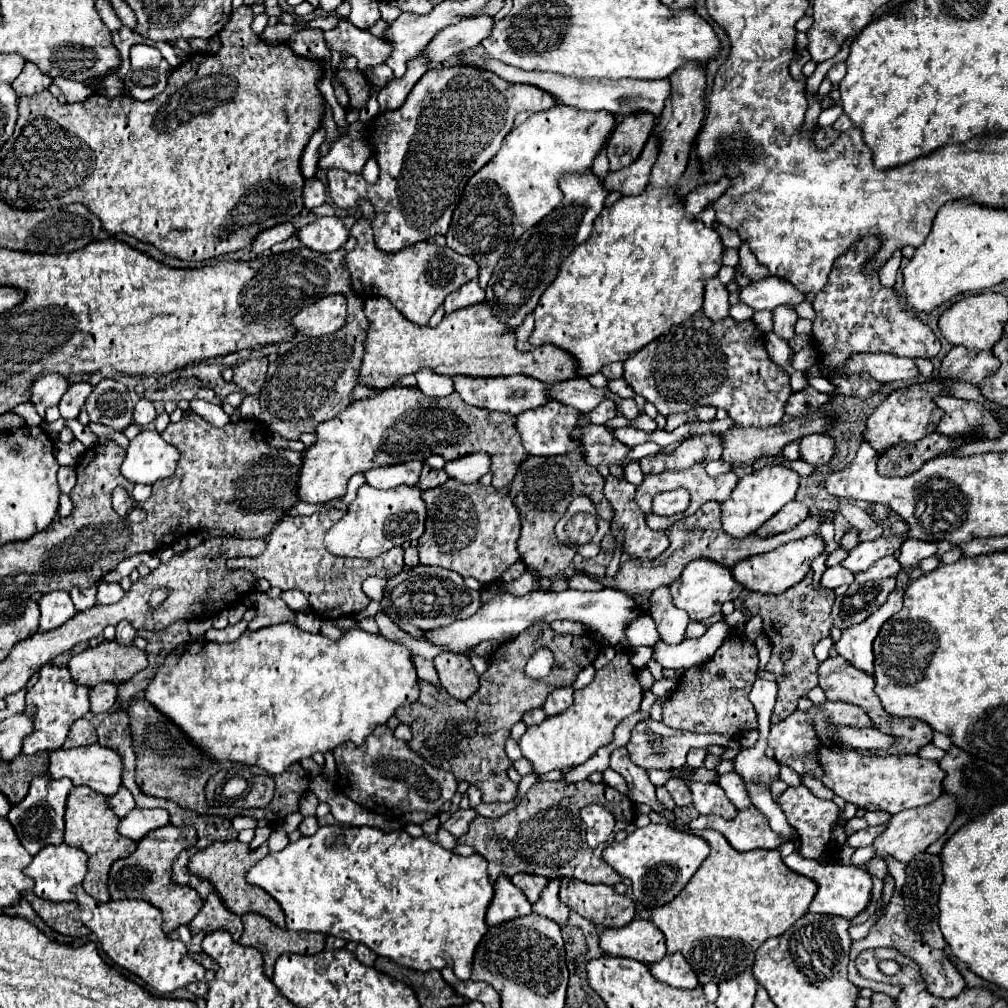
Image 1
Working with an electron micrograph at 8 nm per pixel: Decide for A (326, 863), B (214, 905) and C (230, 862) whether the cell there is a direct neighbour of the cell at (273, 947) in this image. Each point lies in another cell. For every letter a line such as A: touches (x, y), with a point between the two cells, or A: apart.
A: touches (305, 933)
B: touches (242, 928)
C: touches (265, 918)

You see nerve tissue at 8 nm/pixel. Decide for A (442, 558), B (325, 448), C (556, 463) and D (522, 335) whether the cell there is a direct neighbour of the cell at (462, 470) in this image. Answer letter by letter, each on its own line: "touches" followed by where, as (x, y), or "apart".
A: touches (463, 481)
B: touches (472, 452)
C: apart
D: apart

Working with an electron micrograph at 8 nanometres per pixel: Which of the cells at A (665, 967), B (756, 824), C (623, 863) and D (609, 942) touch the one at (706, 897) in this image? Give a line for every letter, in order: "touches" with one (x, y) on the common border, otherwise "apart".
A: touches (688, 965)
B: touches (728, 841)
C: touches (695, 871)
D: touches (660, 931)

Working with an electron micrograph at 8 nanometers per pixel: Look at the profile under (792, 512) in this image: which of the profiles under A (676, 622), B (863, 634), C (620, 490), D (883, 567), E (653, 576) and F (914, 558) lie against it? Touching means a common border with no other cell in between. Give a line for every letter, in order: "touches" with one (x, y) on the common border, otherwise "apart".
A: apart
B: apart
C: apart
D: apart
E: touches (781, 531)
F: apart

